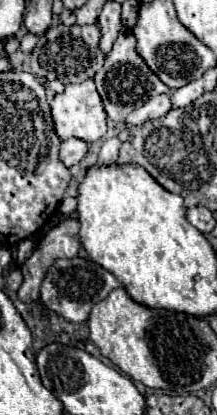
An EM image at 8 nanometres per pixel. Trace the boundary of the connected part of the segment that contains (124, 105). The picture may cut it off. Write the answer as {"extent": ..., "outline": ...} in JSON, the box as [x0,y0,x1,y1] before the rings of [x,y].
{"extent":[96,28,170,122],"outline":[[[122,28],[118,40],[114,42],[112,52],[106,56],[106,62],[102,66],[104,82],[96,84],[96,90],[98,90],[98,94],[102,98],[102,104],[104,104],[104,110],[106,110],[108,118],[114,120],[114,122],[124,122],[126,116],[134,108],[146,104],[146,100],[150,100],[158,94],[168,94],[170,92],[170,88],[164,86],[160,82],[160,78],[154,72],[150,72],[150,68],[144,64],[144,60],[134,52],[134,44],[136,44],[136,40],[134,40],[132,32],[128,28]]]}

